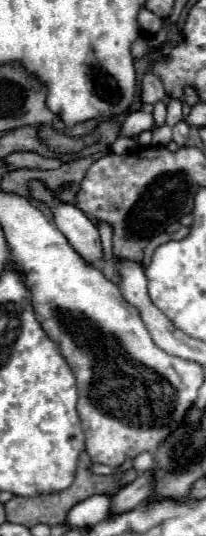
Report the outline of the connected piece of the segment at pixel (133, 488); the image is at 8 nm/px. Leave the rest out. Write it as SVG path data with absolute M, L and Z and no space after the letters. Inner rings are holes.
M145 472L145 474L137 476L135 482L127 484L125 488L121 488L121 492L117 492L117 496L111 498L109 514L117 516L117 514L133 510L141 502L145 502L149 492L151 492L151 472Z

